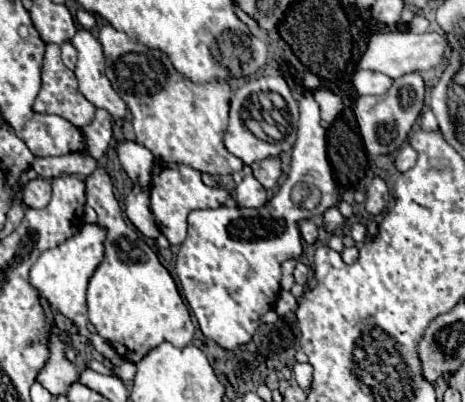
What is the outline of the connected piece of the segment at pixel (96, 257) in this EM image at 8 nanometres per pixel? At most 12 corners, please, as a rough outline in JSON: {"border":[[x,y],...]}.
{"border":[[103,228],[45,250],[29,282],[87,334],[85,290]]}

